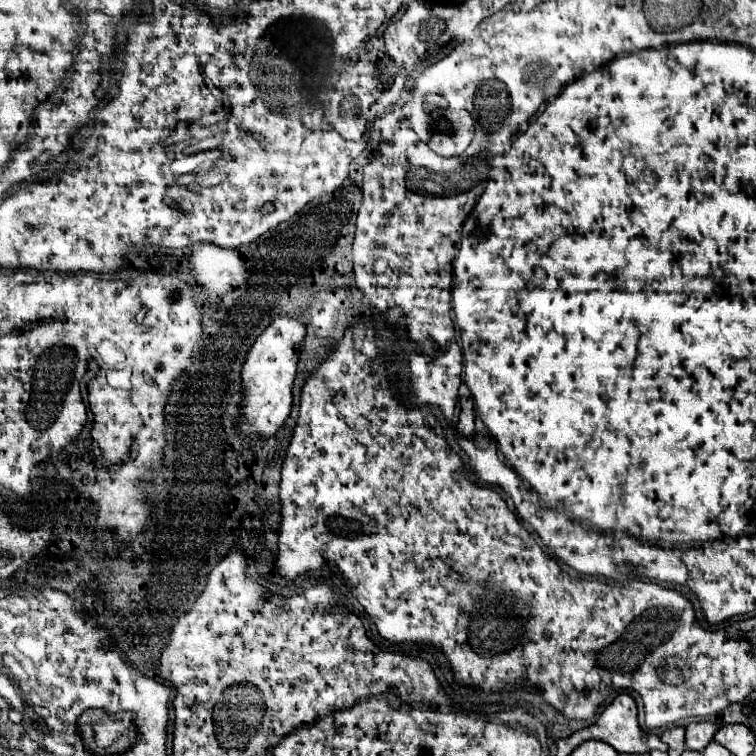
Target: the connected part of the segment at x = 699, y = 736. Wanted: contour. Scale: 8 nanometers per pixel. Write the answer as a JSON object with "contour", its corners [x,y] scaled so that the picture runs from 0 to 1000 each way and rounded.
{"contour":[[[918,954],[907,962],[907,988],[915,993],[931,993],[931,988],[944,978],[950,956],[942,954]]]}

